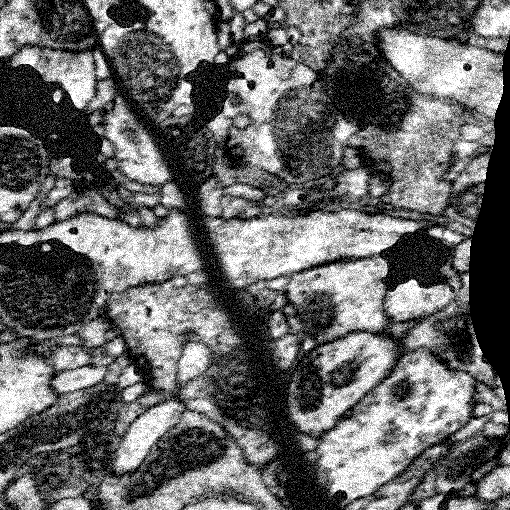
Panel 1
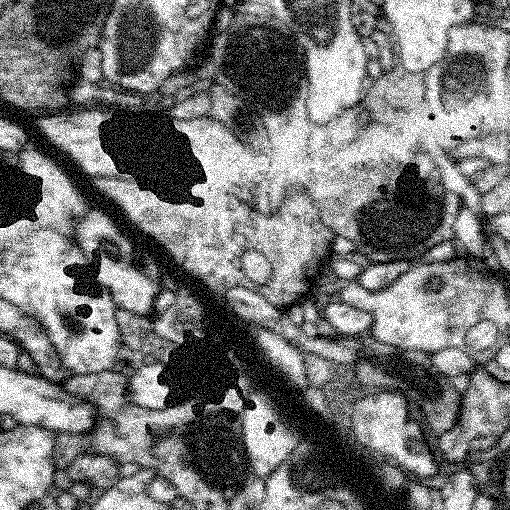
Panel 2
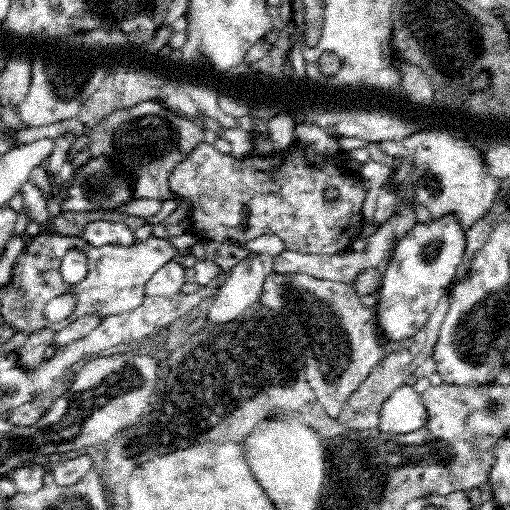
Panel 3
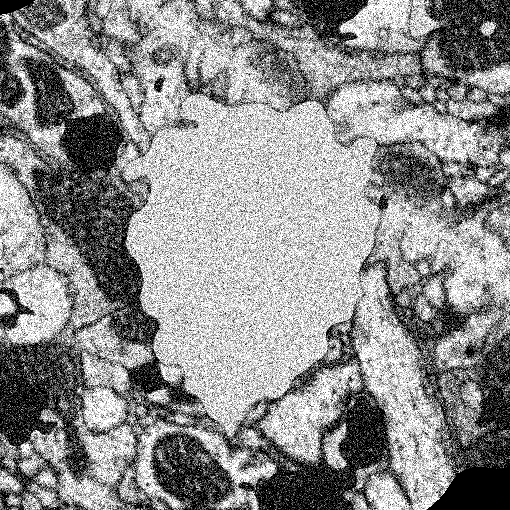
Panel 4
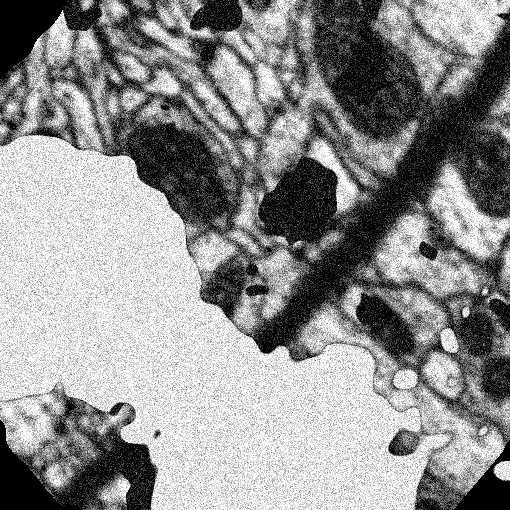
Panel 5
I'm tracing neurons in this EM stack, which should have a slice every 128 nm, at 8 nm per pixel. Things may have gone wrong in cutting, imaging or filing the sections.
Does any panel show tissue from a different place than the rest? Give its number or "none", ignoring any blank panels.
none

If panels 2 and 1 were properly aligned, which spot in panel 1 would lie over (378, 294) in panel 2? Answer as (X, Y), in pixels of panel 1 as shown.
(65, 362)

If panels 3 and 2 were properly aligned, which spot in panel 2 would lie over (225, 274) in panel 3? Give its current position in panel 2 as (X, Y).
(277, 320)

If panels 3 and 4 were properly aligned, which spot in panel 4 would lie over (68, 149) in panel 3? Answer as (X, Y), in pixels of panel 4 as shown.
(256, 10)

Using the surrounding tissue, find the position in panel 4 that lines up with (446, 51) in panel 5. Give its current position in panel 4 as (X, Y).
(63, 311)

